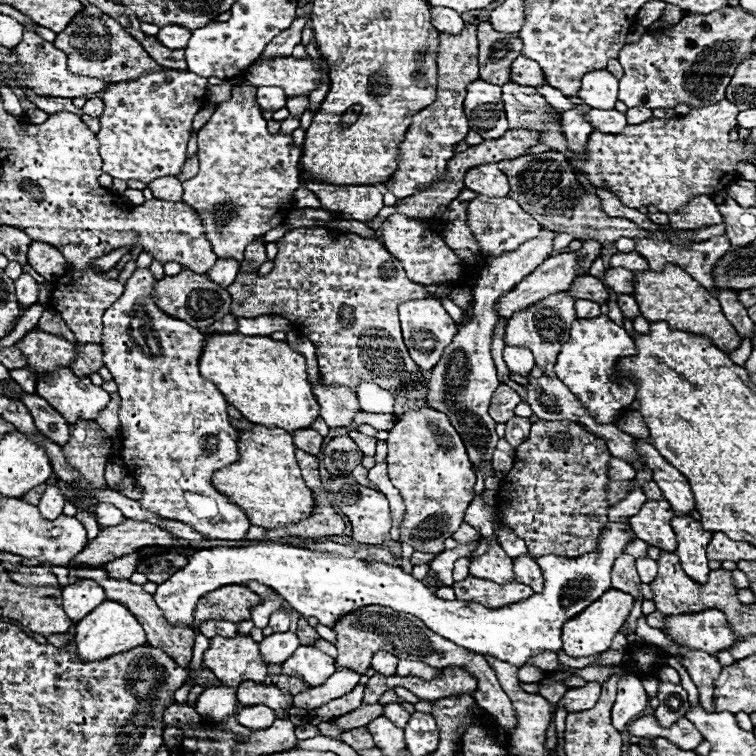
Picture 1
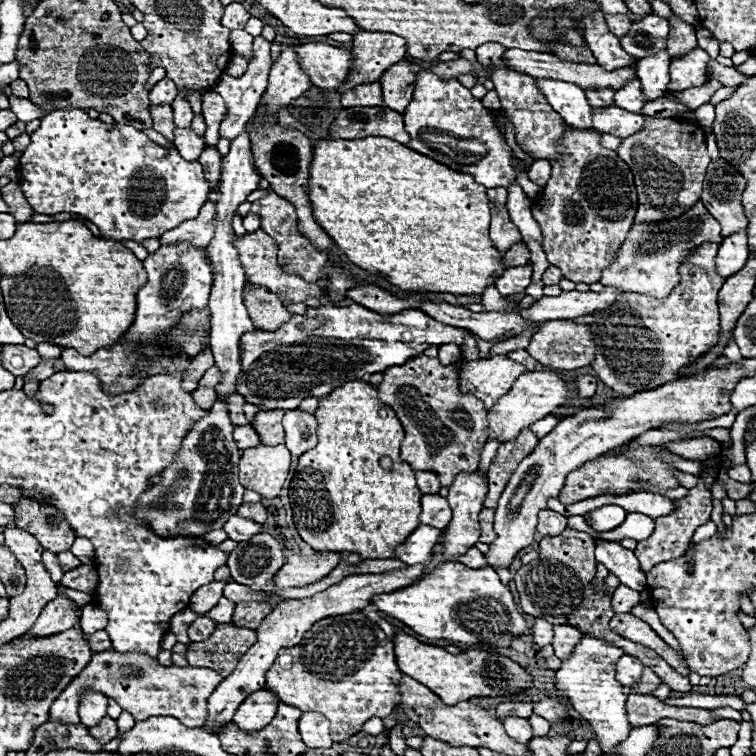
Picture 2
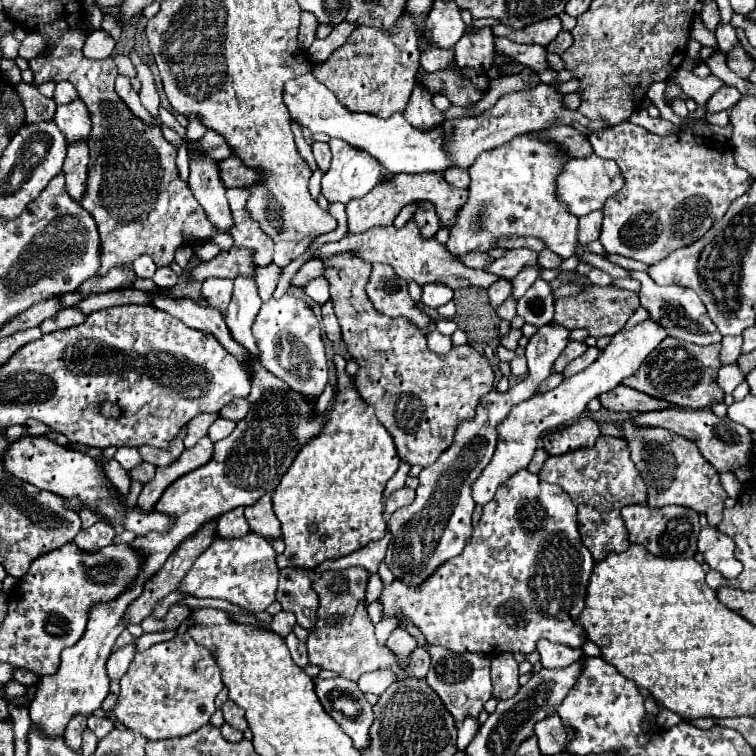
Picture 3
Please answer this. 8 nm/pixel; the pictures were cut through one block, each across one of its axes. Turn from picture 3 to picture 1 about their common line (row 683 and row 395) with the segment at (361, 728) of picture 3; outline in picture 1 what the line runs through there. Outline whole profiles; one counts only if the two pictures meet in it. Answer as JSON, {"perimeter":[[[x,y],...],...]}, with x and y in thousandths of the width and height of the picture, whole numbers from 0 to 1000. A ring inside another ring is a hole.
{"perimeter":[[[423,505],[421,511],[415,511],[415,524],[423,534],[423,550],[437,566],[463,561],[471,545],[476,545],[471,521],[458,511],[431,511]]]}

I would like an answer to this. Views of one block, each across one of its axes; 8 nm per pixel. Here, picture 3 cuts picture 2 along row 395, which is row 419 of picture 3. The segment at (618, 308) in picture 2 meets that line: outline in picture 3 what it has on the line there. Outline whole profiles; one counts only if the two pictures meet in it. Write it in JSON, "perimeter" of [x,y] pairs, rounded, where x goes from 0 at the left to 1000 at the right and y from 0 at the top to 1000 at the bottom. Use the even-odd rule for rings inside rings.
{"perimeter":[[[833,553],[823,556],[820,561],[823,579],[828,582],[833,595],[833,606],[857,643],[857,669],[910,669],[921,677],[931,677],[937,683],[939,696],[950,696],[963,653],[952,640],[952,627],[944,622],[944,616],[939,616],[939,611],[926,601],[926,595],[913,582],[894,577],[878,566],[844,566],[841,561],[836,561]]]}

